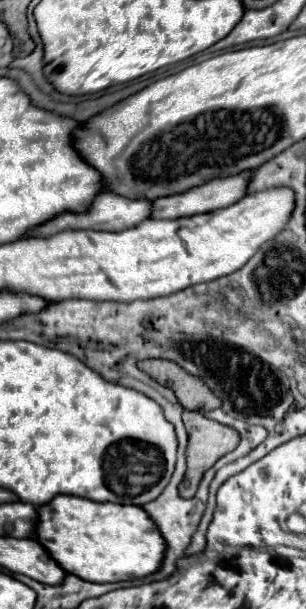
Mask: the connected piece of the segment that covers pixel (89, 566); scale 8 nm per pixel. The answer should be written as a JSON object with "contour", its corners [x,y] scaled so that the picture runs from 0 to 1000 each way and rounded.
{"contour":[[[186,814],[173,828],[147,834],[121,834],[127,841],[127,867],[114,887],[141,893],[173,916],[186,916],[199,933],[219,933],[225,943],[245,943],[284,956],[415,956],[415,952],[461,952],[474,946],[507,943],[526,936],[539,920],[546,893],[526,880],[526,870],[500,857],[500,851],[467,834],[435,831],[389,831],[389,828],[317,828],[304,821],[265,821],[252,814]]]}

